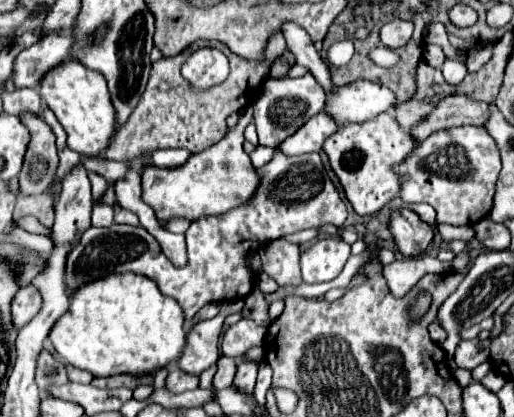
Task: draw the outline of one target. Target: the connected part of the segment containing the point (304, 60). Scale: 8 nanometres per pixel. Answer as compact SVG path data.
M286 22L282 28L284 28L284 38L288 42L288 48L296 56L296 62L302 64L302 66L306 66L310 70L310 74L318 80L318 84L324 88L324 92L330 94L332 88L334 88L330 68L320 58L320 52L314 48L314 44L308 38L308 34L300 26L294 26L292 22Z

